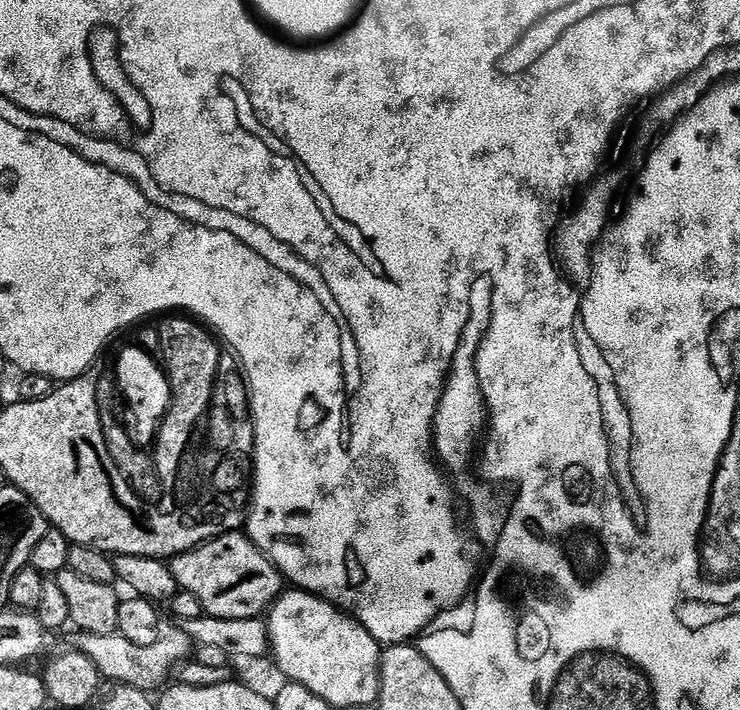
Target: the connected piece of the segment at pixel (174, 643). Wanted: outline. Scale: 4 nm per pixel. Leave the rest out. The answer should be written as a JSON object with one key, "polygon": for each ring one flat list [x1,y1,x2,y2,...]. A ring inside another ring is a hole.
{"polygon":[[80,634,77,637,75,647,82,655,90,657,105,681,134,686,149,694,155,693,155,688,163,682,167,674,169,676,172,669,175,669,185,659,184,651,190,648,189,641,184,638,179,638,180,640,162,638,154,642,154,646,138,647,119,634,114,636]]}

